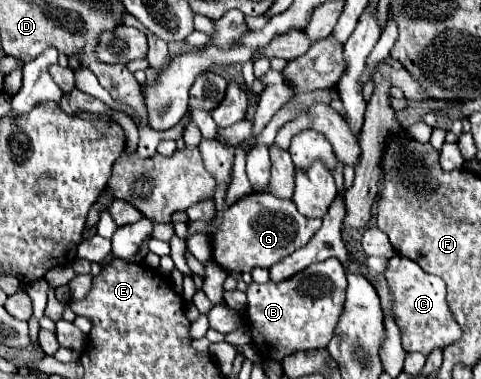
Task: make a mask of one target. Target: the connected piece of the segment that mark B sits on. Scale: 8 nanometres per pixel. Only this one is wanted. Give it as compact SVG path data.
M333 257L321 263L313 263L303 273L297 273L291 279L279 283L251 283L247 287L245 315L253 345L263 355L263 359L283 363L283 359L295 351L325 349L345 301L345 287L345 267L339 263L339 259Z

